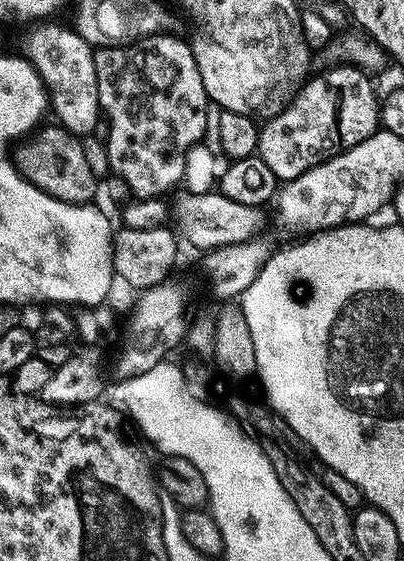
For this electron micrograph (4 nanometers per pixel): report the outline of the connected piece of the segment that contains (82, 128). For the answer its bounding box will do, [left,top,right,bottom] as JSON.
[25,23,101,136]

